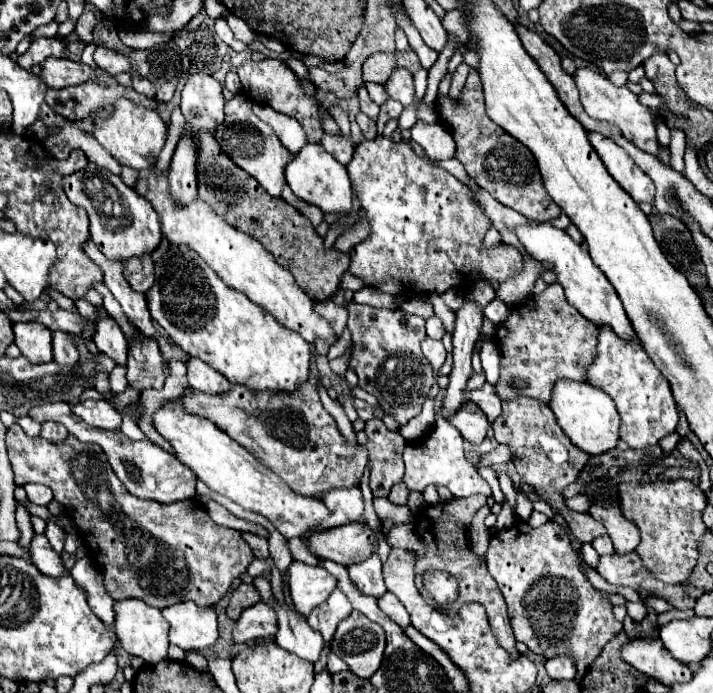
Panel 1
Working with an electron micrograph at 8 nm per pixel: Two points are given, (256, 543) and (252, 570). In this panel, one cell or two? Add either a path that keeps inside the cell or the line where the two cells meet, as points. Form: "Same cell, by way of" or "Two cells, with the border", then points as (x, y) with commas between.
Two cells, with the border (255, 558), (266, 559), (270, 556)

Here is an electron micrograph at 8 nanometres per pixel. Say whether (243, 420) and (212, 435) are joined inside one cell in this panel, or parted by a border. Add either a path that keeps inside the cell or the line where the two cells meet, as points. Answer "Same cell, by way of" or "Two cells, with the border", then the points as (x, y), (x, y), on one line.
Two cells, with the border (181, 397), (185, 411), (193, 415), (203, 416), (214, 422), (220, 430), (229, 434), (232, 440), (238, 442), (250, 454), (253, 454), (289, 486)

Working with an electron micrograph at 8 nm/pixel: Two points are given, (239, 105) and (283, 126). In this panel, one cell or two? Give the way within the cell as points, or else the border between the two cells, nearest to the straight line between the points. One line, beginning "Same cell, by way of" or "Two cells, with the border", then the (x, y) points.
Two cells, with the border (253, 103), (252, 110), (254, 114), (273, 128), (280, 142), (293, 155)

